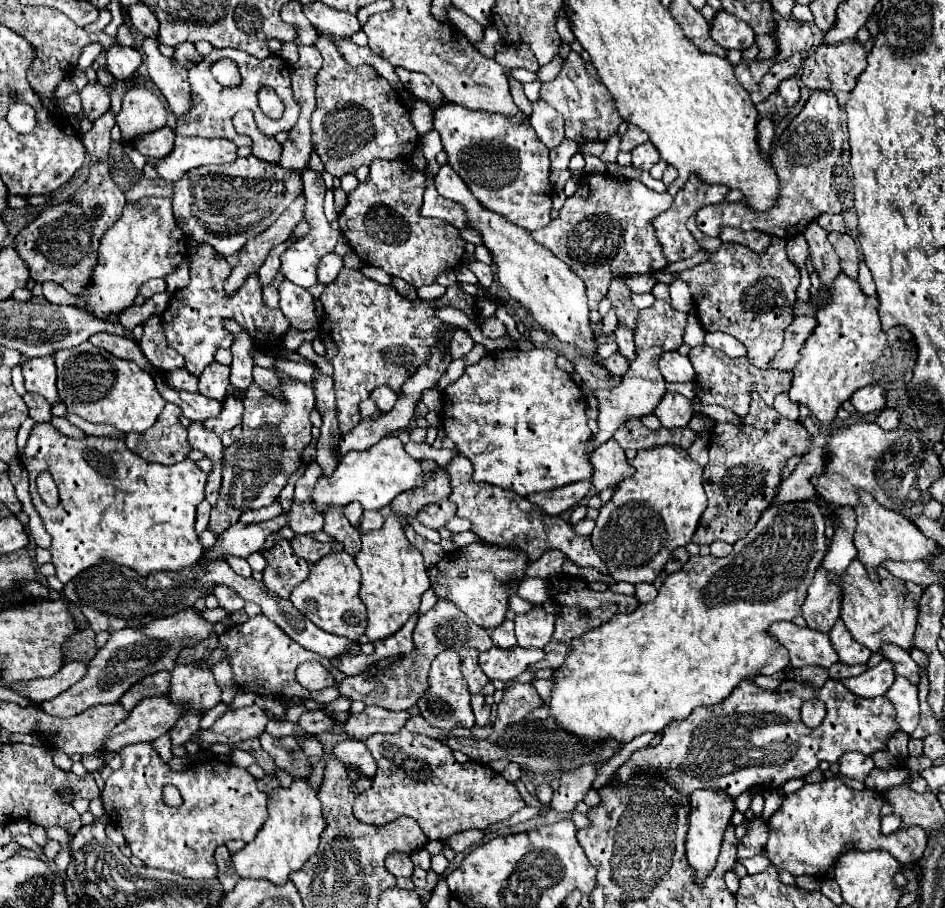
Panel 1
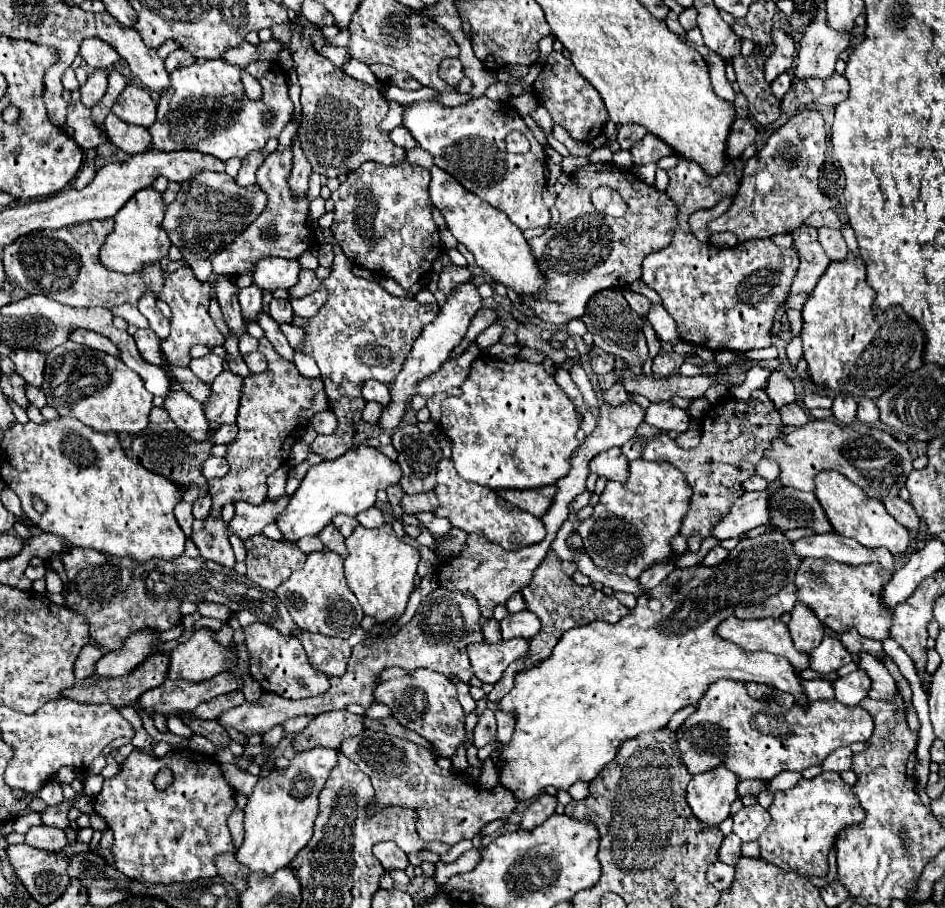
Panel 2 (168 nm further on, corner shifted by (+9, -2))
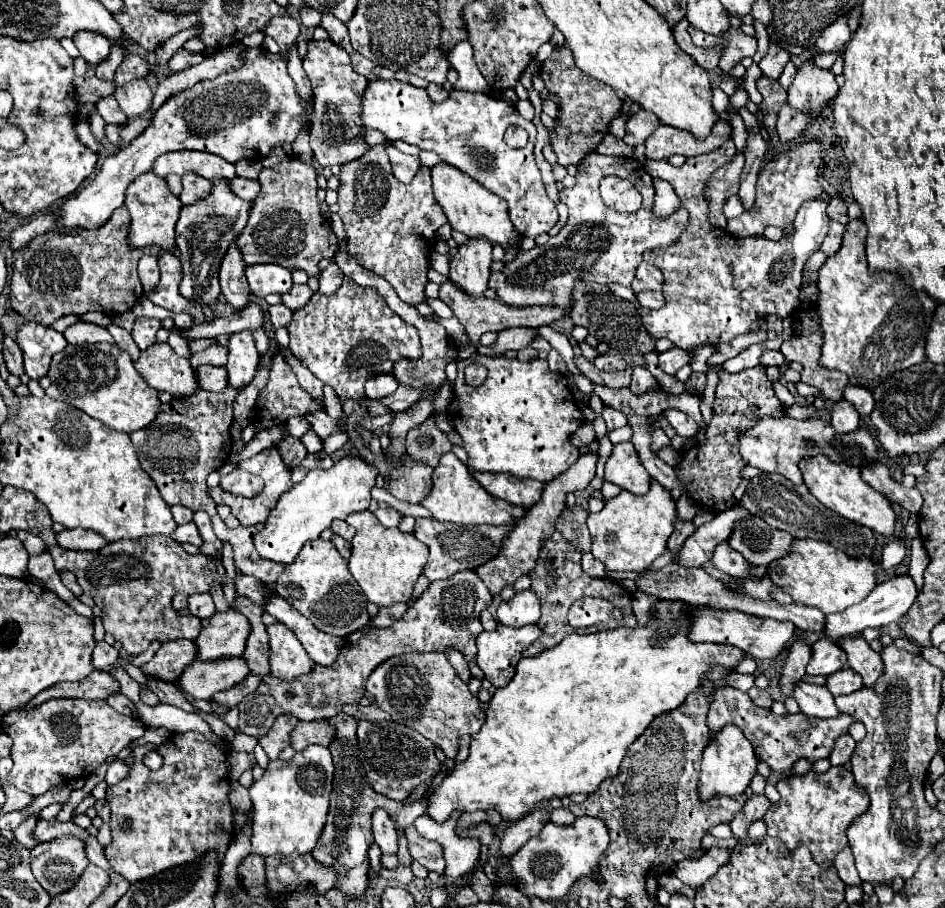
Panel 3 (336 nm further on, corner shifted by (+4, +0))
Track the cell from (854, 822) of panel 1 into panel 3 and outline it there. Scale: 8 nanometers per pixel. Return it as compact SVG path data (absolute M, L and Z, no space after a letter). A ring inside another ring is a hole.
M832 766L828 772L818 774L810 770L808 774L796 776L788 774L776 784L780 792L780 802L770 806L764 822L768 826L768 834L780 838L788 848L796 848L800 842L810 848L814 860L828 868L834 856L848 844L846 828L868 810L868 794L858 788L854 774L844 766Z

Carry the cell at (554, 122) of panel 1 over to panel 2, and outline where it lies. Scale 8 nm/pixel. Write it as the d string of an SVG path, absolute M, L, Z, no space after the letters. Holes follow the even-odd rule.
M537 106L537 108L531 112L531 118L533 118L533 120L535 120L535 124L543 130L545 138L549 138L549 136L551 136L551 132L553 132L553 120L551 120L549 112L547 112L543 106Z

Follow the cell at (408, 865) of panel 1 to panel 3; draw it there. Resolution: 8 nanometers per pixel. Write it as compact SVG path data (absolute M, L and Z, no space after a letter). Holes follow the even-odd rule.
M376 808L372 816L372 834L376 844L380 846L382 854L396 854L398 852L398 836L390 816L384 808Z

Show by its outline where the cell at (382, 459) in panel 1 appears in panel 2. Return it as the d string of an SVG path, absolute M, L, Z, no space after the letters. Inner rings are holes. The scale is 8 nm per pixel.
M373 446L349 448L341 458L335 458L335 460L311 466L309 472L305 474L301 486L297 488L297 492L289 498L289 506L277 516L275 522L277 522L279 530L283 532L283 540L297 542L303 536L315 536L323 526L327 526L331 522L331 518L335 514L357 516L361 510L371 508L375 504L375 500L377 500L377 492L395 486L399 480L401 480L401 466L397 462L389 460L379 448L373 448Z

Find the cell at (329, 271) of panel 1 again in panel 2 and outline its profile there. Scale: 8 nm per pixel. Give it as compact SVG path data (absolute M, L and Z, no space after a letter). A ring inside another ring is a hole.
M301 270L299 282L291 288L291 298L303 298L313 294L321 286L321 280L315 276L313 270Z

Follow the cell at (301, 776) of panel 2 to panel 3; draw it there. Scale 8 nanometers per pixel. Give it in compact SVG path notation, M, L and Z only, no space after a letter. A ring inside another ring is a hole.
M310 746L296 752L290 762L272 760L264 776L250 788L250 798L254 804L252 852L258 856L312 852L328 816L332 776L334 764L326 746Z

